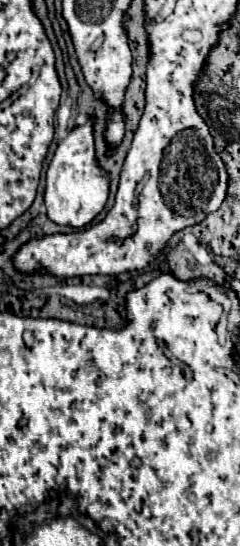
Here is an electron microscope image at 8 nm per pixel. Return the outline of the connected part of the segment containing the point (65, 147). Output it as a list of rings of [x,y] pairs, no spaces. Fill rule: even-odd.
[[[89,116],[85,124],[75,126],[57,146],[55,156],[47,168],[47,188],[45,206],[47,216],[61,226],[85,228],[95,220],[95,216],[105,208],[109,200],[109,176],[103,170],[93,170],[95,166],[95,138],[93,138],[93,118]]]

